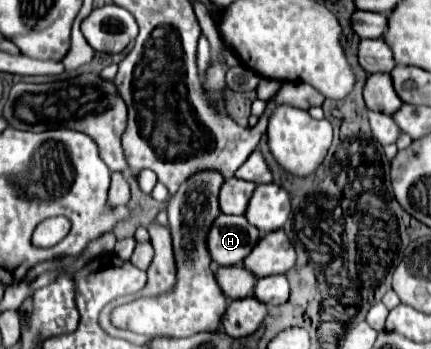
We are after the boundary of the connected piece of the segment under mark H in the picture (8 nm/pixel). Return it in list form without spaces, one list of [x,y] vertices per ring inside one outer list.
[[[218,216],[210,236],[208,250],[216,266],[236,266],[252,252],[262,234],[256,226],[248,224],[246,216]]]

